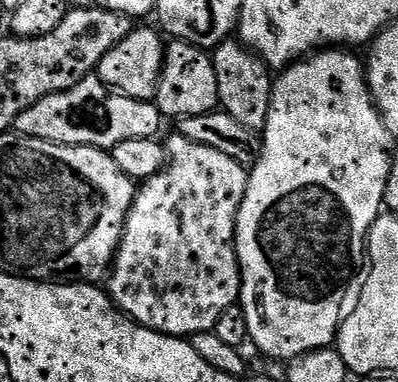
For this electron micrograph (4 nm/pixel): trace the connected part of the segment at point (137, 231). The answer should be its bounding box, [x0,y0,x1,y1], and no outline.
[108,134,248,338]

